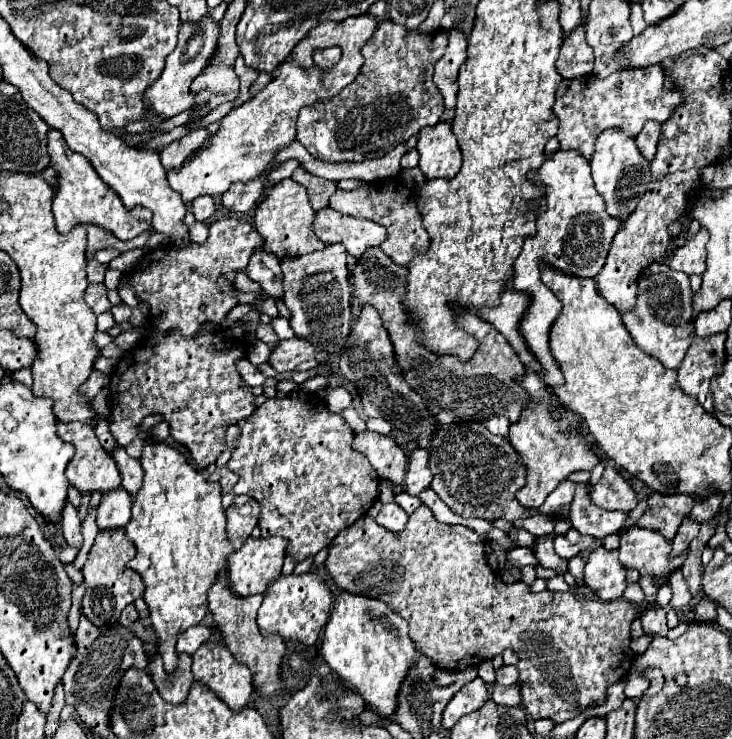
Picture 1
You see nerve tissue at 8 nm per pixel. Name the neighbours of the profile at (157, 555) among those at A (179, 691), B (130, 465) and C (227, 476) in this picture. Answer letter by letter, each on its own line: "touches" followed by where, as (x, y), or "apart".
A: touches (163, 663)
B: touches (142, 477)
C: touches (214, 481)

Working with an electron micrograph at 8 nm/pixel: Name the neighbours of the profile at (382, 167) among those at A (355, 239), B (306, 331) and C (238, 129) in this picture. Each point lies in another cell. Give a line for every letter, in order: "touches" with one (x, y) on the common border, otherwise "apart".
A: apart
B: apart
C: touches (281, 148)

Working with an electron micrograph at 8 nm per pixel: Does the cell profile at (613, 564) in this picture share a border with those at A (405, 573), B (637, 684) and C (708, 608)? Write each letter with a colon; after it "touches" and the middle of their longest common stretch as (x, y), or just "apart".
A: touches (606, 600)
B: apart
C: apart

